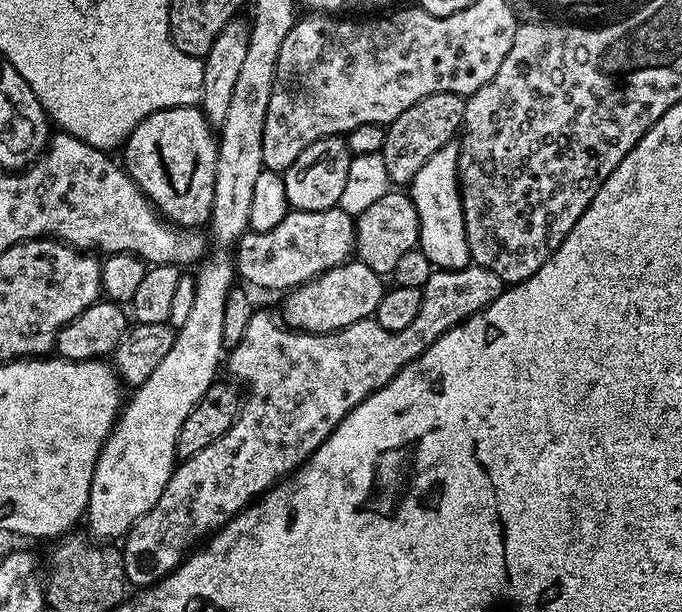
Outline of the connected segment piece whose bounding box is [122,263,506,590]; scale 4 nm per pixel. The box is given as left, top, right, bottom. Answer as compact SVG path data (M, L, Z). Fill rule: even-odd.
M469 263L466 268L434 270L422 288L418 318L414 318L406 330L397 332L382 330L375 318L359 320L354 322L354 326L346 326L337 332L298 332L284 326L276 328L276 320L270 313L253 311L250 323L242 334L242 342L231 348L226 356L226 368L237 376L235 379L246 389L240 412L222 438L210 442L206 450L198 450L198 454L177 463L170 482L166 482L166 490L162 490L162 498L158 498L158 502L154 502L154 506L142 514L142 518L138 518L127 536L123 537L124 569L129 585L136 587L137 584L137 589L143 590L166 578L197 545L207 541L209 536L227 526L253 500L260 499L268 489L305 464L310 454L314 454L314 450L318 450L318 446L330 438L338 422L342 422L342 418L346 418L354 406L386 386L386 382L414 362L414 358L438 342L446 330L490 306L494 298L504 293L505 287L504 281L494 274L494 270L486 270L474 263Z

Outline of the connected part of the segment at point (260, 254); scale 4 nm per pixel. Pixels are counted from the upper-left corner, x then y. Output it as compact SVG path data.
M340 207L305 212L289 210L274 230L245 232L234 249L234 263L239 279L245 280L245 285L253 284L256 288L269 288L272 292L284 294L345 263L353 255L355 247L354 217Z

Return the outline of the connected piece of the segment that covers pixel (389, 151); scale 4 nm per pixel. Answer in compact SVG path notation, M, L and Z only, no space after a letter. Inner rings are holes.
M426 94L422 102L414 102L410 110L402 110L402 114L398 114L398 118L394 118L391 124L387 125L384 145L379 154L386 162L386 174L390 174L393 185L411 185L414 174L418 174L418 170L422 170L422 166L430 162L430 154L438 154L442 146L451 144L457 139L458 133L464 127L464 102L465 97L458 94Z

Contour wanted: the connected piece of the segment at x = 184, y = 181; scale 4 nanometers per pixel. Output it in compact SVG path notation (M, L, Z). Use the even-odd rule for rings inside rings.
M199 107L163 108L150 114L128 136L122 145L122 167L129 178L151 198L165 220L182 228L200 228L212 219L214 174L218 166L217 133Z

